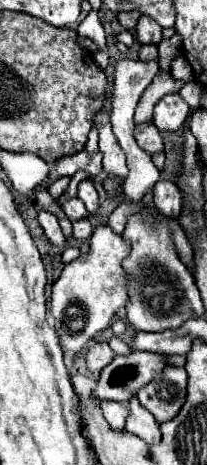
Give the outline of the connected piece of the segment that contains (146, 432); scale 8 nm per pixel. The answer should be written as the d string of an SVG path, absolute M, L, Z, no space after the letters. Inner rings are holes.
M130 399L126 405L130 409L130 415L128 415L128 421L126 421L126 431L144 439L148 445L158 443L160 441L160 427L154 421L154 415L148 413L140 405L138 399Z

